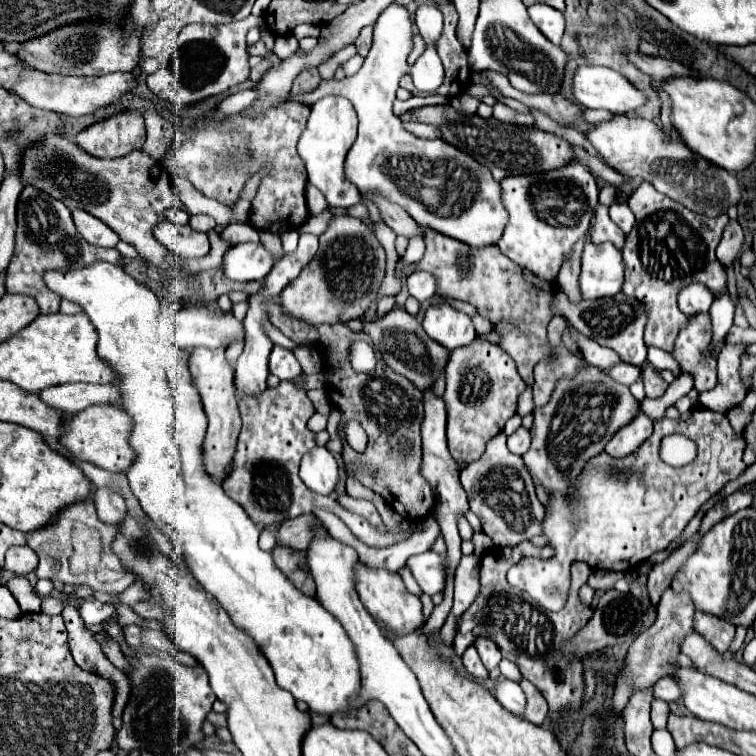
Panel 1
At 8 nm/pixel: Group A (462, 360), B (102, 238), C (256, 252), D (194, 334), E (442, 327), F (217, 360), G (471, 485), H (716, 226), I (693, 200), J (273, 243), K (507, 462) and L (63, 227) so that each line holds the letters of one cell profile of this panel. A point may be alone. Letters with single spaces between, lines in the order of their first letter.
A
B
C
D
E
F
G K
H
I
J
L

